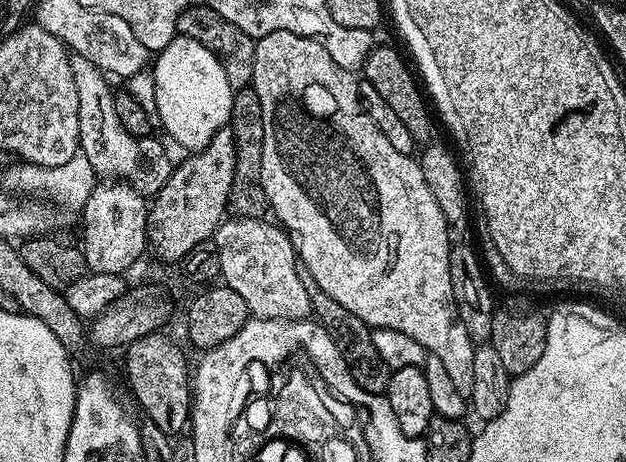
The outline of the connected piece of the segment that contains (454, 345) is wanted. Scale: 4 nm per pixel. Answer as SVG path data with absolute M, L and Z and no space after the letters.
M277 29L256 39L254 52L255 62L251 83L262 99L265 119L263 141L266 143L266 154L261 165L264 186L267 193L271 194L271 202L275 202L275 207L279 209L279 218L283 218L283 229L291 239L296 259L309 270L309 276L317 280L317 284L326 294L333 296L333 300L337 300L341 308L353 312L353 316L360 318L367 326L376 330L393 328L393 332L405 332L405 336L413 336L413 340L424 346L428 354L437 356L445 364L445 369L449 372L457 392L464 396L470 395L473 388L473 356L476 343L469 336L461 316L455 312L453 284L449 276L453 235L447 230L445 216L441 216L441 208L437 208L437 200L433 200L433 192L429 192L429 184L425 184L425 176L421 172L418 161L410 154L397 152L397 148L393 148L393 144L382 135L363 106L356 75L333 64L332 57L329 56L329 52L325 52L318 39L294 34L288 29Z

